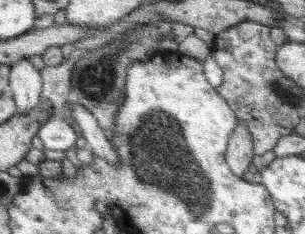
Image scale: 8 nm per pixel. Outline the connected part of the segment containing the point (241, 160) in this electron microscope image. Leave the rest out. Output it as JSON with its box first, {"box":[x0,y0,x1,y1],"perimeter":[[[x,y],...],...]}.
{"box":[226,123,254,177],"perimeter":[[[239,123],[235,133],[231,133],[230,147],[227,148],[226,160],[230,165],[232,173],[241,177],[245,171],[248,171],[249,163],[253,159],[254,141],[247,127]]]}

